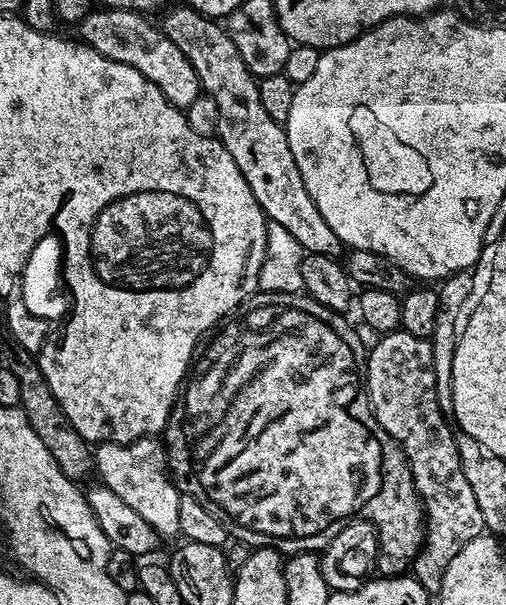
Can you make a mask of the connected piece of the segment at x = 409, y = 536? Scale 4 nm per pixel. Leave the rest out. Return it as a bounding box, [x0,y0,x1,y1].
[363,436,424,576]

